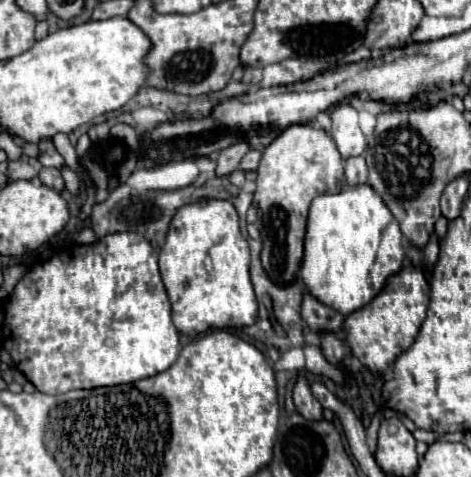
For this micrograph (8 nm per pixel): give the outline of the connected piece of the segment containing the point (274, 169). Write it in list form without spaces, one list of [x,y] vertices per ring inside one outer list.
[[[289,125],[269,147],[263,149],[259,167],[257,167],[257,191],[255,191],[255,205],[259,209],[259,231],[263,239],[263,253],[261,261],[265,271],[275,283],[289,283],[295,277],[295,271],[301,265],[303,257],[303,237],[305,237],[305,223],[307,211],[315,195],[319,193],[337,193],[345,185],[343,179],[343,159],[333,143],[331,135],[323,129],[307,125]]]

